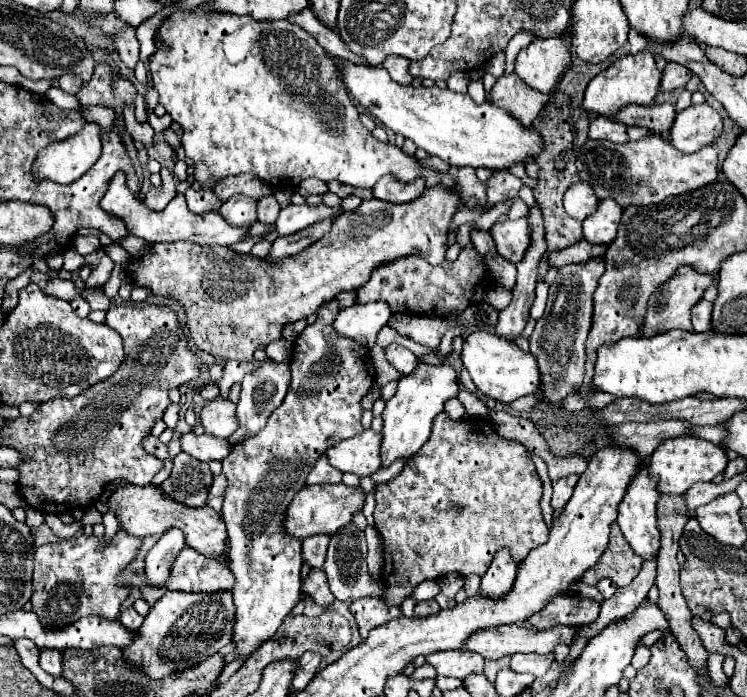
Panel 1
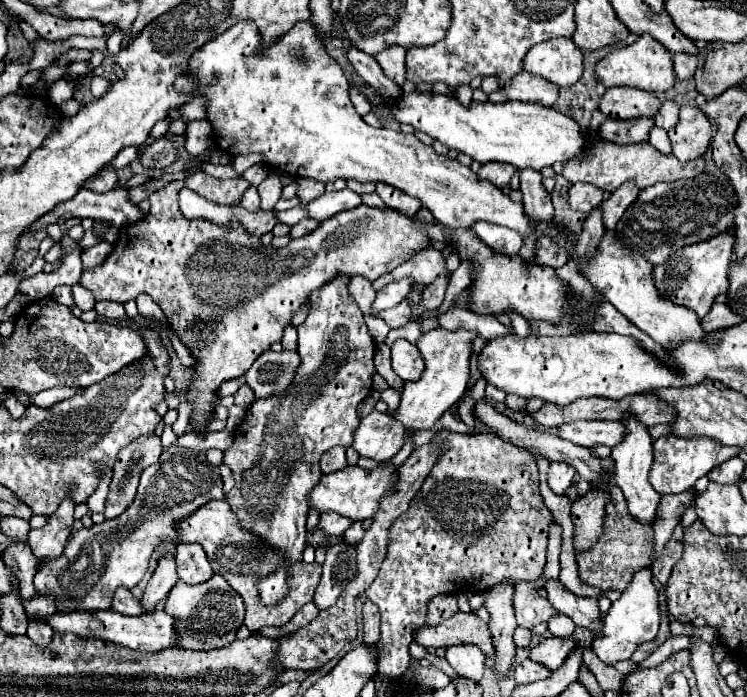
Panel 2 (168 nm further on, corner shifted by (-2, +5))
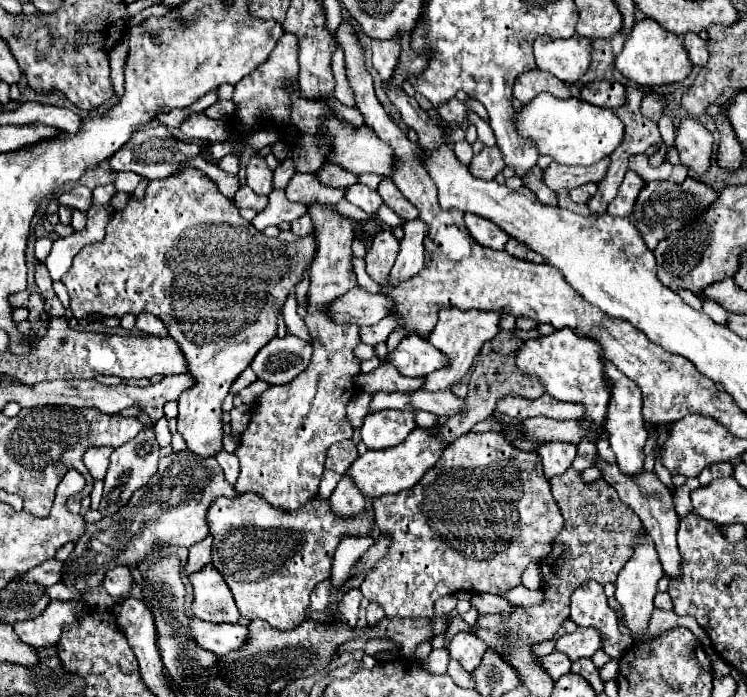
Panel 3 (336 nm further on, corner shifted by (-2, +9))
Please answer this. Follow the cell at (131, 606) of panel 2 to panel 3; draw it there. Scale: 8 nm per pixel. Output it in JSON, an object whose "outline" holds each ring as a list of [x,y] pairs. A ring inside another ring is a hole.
{"outline":[[[114,567],[104,579],[104,589],[112,595],[114,601],[128,597],[132,589],[132,573],[126,567]]]}

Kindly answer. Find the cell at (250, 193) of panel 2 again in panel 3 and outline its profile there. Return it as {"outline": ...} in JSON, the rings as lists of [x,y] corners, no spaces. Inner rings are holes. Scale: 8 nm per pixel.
{"outline":[[[242,185],[240,189],[238,189],[238,193],[234,195],[234,201],[236,201],[236,205],[238,207],[242,207],[242,209],[256,209],[256,211],[262,211],[266,205],[268,205],[268,197],[264,197],[264,195],[256,195],[248,185]]]}

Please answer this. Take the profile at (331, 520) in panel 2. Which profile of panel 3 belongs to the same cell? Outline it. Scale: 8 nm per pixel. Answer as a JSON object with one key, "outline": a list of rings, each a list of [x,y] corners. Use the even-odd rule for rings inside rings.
{"outline":[[[342,479],[336,485],[328,503],[330,511],[340,519],[354,519],[358,513],[366,509],[364,497],[360,495],[360,491],[356,491],[356,487],[352,487],[352,483],[348,483],[348,479]]]}

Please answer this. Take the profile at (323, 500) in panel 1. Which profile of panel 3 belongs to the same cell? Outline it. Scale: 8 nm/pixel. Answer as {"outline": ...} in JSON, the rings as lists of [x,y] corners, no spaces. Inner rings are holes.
{"outline":[[[416,427],[398,447],[390,447],[384,451],[366,451],[348,467],[344,475],[354,481],[354,485],[362,491],[366,499],[378,499],[386,493],[400,493],[404,489],[412,489],[412,485],[416,485],[418,479],[422,479],[422,475],[436,463],[442,451],[444,445],[438,439],[430,437],[428,429]]]}

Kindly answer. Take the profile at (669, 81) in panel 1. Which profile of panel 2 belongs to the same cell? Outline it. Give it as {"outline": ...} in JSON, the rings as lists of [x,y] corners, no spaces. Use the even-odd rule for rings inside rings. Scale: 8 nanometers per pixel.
{"outline":[[[676,53],[674,55],[674,71],[676,71],[678,81],[690,79],[696,71],[696,65],[698,65],[696,55],[688,55],[688,53]]]}

